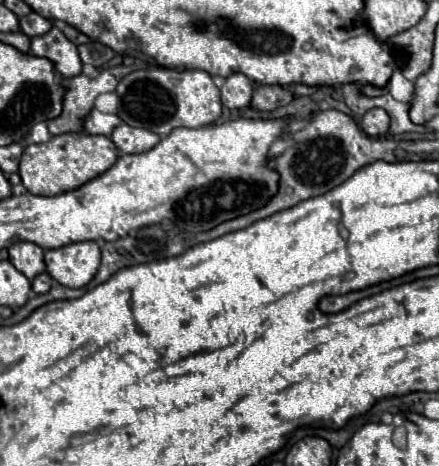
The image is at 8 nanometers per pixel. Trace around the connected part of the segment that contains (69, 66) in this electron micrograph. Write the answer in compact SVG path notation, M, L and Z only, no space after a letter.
M55 26L49 32L45 32L45 36L35 36L31 40L31 54L53 60L55 70L65 78L81 74L83 64L79 60L77 46L69 42L65 34Z

